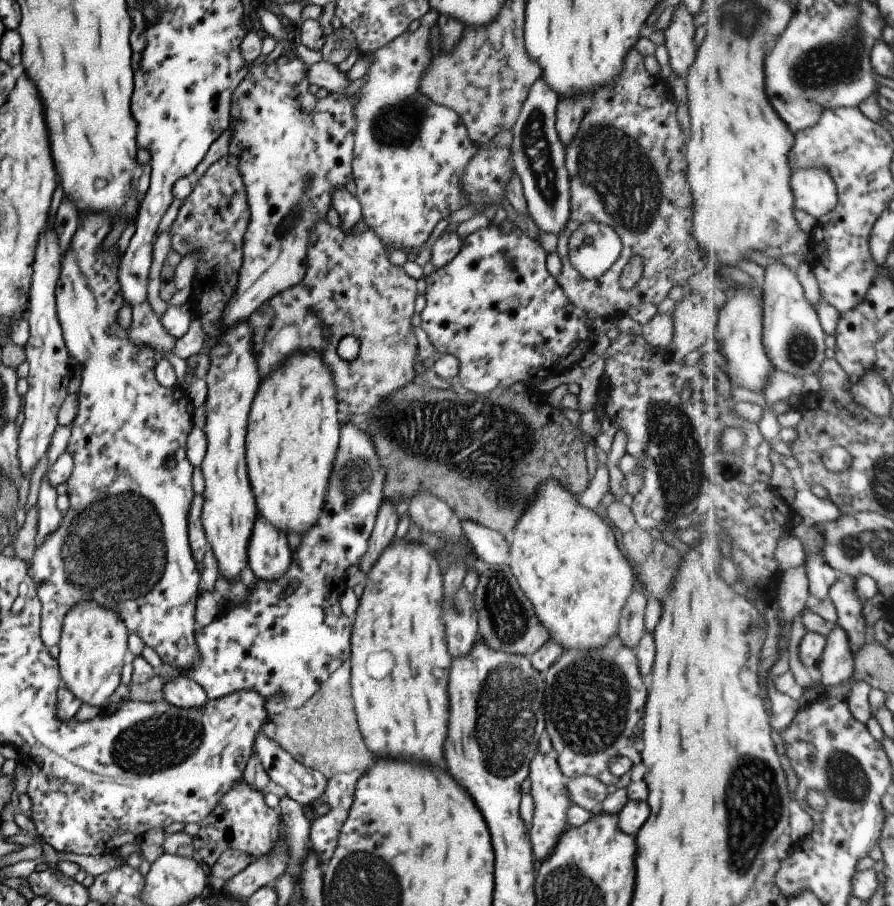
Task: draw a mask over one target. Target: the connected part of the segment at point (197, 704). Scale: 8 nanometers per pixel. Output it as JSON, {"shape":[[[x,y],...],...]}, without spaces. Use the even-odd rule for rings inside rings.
{"shape":[[[182,674],[163,682],[163,698],[180,708],[200,708],[208,700],[205,690],[188,675]]]}

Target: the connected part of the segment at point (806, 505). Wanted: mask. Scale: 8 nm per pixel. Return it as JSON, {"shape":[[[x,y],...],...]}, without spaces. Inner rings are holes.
{"shape":[[[811,489],[796,492],[796,502],[792,504],[804,520],[815,524],[835,521],[841,515],[839,508],[828,498],[815,496]]]}

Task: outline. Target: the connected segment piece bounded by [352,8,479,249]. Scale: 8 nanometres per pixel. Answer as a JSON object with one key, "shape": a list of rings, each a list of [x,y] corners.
{"shape":[[[434,9],[428,10],[426,14],[420,19],[420,26],[413,33],[402,33],[399,37],[396,37],[391,43],[384,45],[382,48],[375,50],[374,65],[370,68],[366,78],[366,83],[360,88],[360,98],[353,113],[357,118],[357,125],[354,135],[353,146],[353,179],[357,186],[357,199],[361,204],[363,212],[363,222],[369,226],[368,229],[374,231],[376,236],[384,242],[385,246],[393,246],[395,249],[401,248],[422,248],[424,242],[426,242],[433,234],[434,229],[438,227],[436,224],[440,220],[444,220],[456,212],[459,208],[470,204],[468,197],[466,196],[463,188],[463,172],[470,162],[470,159],[478,154],[479,146],[470,137],[467,131],[464,121],[454,112],[452,109],[435,105],[429,98],[426,98],[424,94],[420,92],[419,82],[425,68],[431,61],[431,48],[429,47],[429,36],[432,25],[436,25],[438,17],[441,14]]]}

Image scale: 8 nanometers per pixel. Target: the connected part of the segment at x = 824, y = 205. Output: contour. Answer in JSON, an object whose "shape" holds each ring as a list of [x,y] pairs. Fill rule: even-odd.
{"shape":[[[802,169],[793,172],[797,208],[822,219],[840,204],[839,185],[831,173],[822,169]]]}

